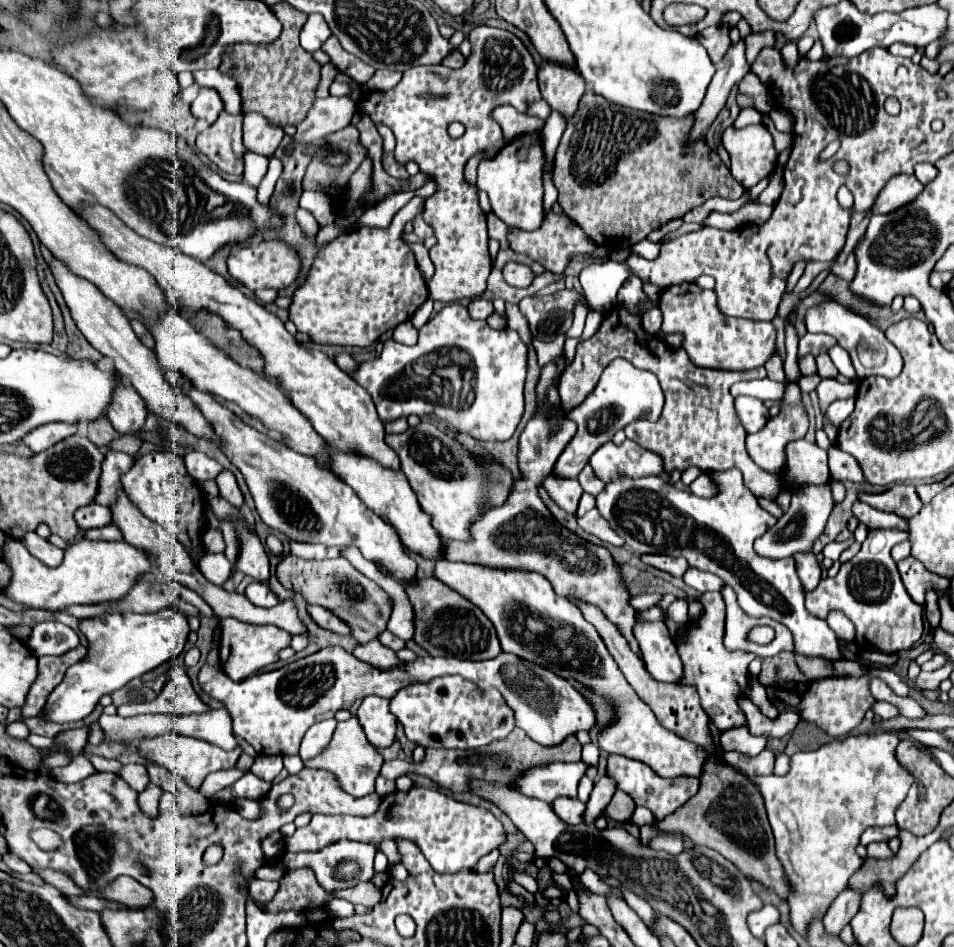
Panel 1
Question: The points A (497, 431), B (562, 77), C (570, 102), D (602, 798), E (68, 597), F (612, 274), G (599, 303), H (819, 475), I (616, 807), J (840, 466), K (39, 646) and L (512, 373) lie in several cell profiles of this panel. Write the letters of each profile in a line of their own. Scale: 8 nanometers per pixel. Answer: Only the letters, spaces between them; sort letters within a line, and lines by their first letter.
A L
B C
D
E
F G
H
I
J
K

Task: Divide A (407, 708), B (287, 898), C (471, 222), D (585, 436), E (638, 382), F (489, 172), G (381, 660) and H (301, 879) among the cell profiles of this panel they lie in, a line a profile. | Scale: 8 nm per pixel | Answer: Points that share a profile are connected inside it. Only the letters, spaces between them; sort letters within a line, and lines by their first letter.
A
B H
C
D E
F
G

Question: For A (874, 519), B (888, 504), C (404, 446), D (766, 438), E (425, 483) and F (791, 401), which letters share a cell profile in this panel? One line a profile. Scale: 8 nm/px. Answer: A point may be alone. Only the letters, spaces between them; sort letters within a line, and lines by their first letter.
A
B
C E
D F

